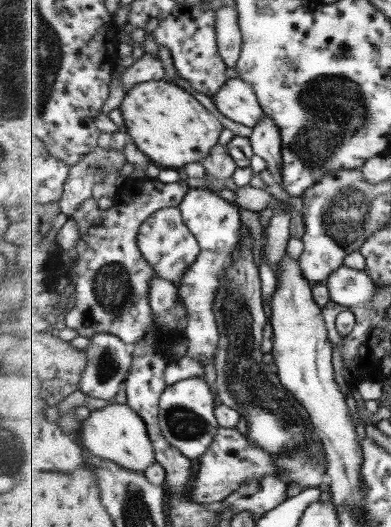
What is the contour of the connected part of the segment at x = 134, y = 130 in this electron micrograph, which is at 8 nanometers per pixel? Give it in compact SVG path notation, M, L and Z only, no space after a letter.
M163 79L135 86L127 92L122 102L123 106L119 109L123 110L122 116L125 116L129 134L133 136L135 144L157 164L163 164L163 168L171 166L181 170L179 166L201 162L203 158L209 157L209 152L212 153L223 132L219 118L213 116L195 96Z

